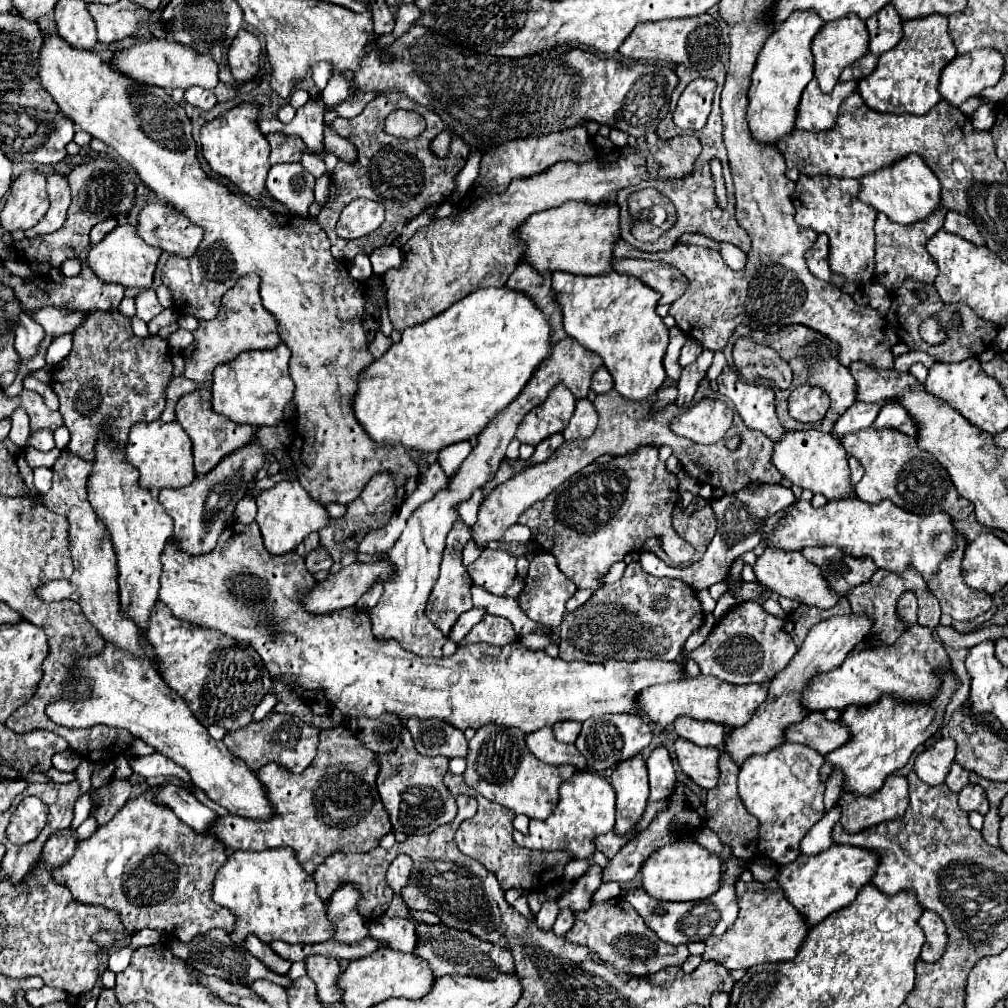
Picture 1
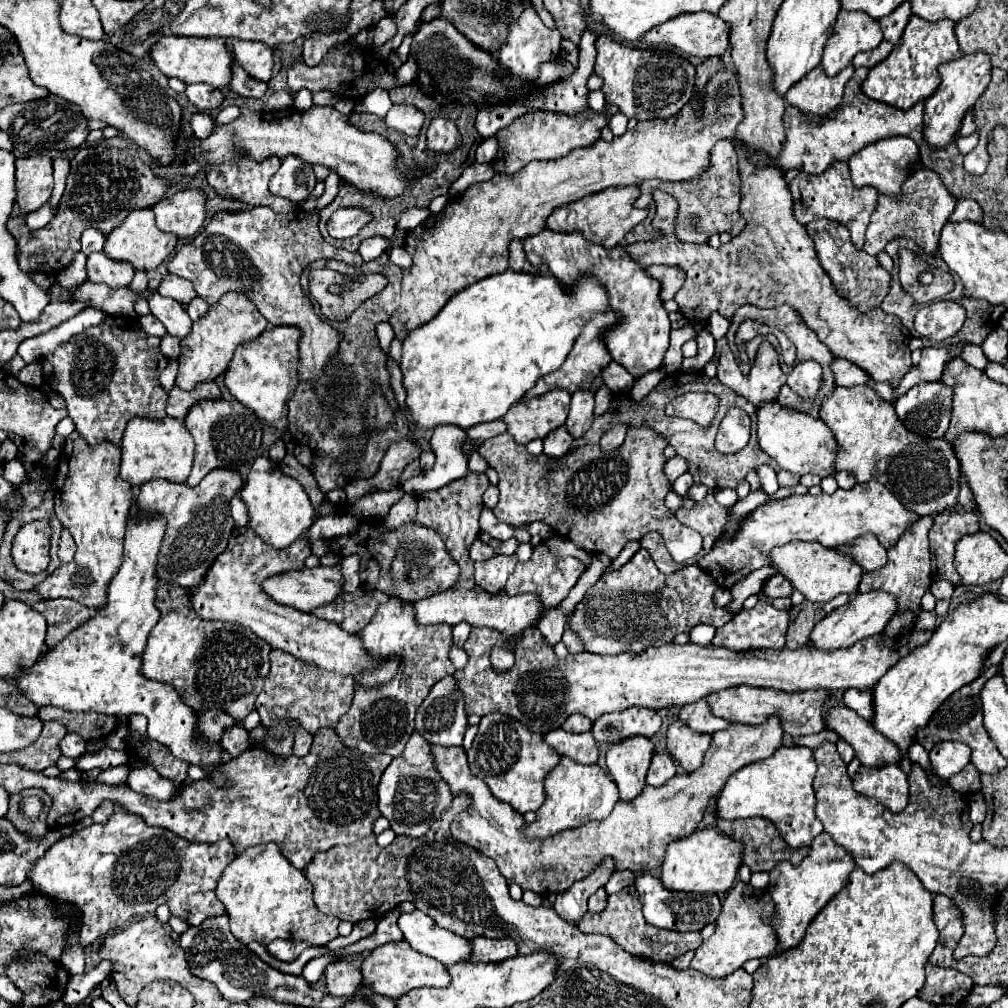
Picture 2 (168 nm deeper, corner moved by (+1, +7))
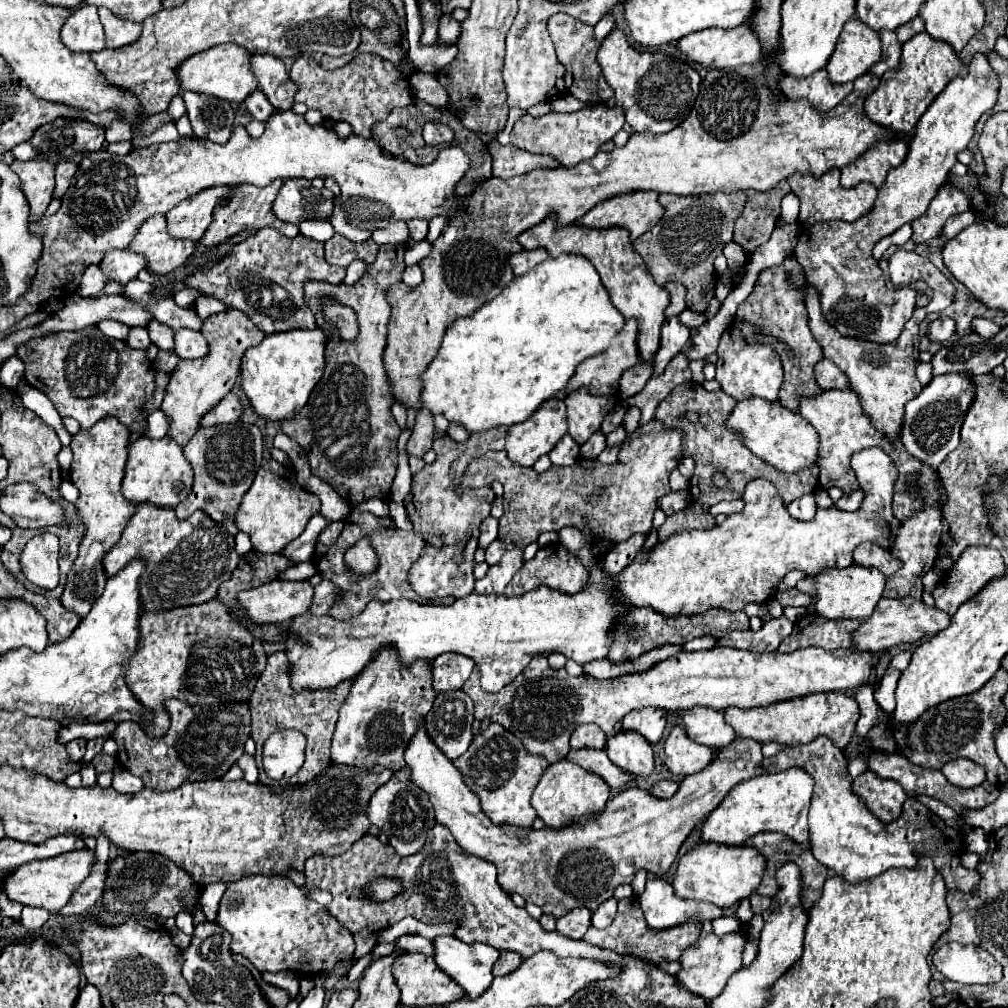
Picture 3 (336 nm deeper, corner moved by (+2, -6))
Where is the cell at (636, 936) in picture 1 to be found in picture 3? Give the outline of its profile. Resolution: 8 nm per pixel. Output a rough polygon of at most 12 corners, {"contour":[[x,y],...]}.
{"contour":[[638,897],[618,901],[606,929],[582,939],[618,955],[678,961],[700,921],[650,929]]}

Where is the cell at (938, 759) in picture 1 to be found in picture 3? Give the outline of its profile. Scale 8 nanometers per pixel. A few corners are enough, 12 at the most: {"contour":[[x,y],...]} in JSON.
{"contour":[[968,759],[944,765],[942,773],[956,787],[978,787],[986,773]]}

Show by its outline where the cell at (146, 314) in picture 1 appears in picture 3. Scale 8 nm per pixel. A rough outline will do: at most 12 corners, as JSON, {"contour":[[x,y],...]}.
{"contour":[[176,331],[176,355],[200,359],[208,355],[202,333]]}

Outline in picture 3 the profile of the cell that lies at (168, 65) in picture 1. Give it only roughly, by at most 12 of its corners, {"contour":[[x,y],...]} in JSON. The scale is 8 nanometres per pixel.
{"contour":[[216,45],[178,69],[190,91],[242,103],[258,87],[252,53]]}

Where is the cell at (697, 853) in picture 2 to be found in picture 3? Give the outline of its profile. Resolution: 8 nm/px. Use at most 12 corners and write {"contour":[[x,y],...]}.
{"contour":[[700,843],[680,857],[678,897],[726,909],[750,897],[766,859]]}

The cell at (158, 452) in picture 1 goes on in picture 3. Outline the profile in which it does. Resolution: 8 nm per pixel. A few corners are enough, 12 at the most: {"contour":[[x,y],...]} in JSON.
{"contour":[[172,439],[128,447],[122,495],[174,509],[194,473]]}

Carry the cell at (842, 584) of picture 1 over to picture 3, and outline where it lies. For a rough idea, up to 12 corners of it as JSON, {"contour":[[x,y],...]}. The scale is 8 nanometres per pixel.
{"contour":[[876,543],[858,545],[854,561],[888,577],[900,561]]}

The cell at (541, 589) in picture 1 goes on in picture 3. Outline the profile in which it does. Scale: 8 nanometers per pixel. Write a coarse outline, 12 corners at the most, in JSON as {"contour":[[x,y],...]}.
{"contour":[[560,543],[546,545],[506,585],[514,597],[548,585],[580,591],[590,571]]}

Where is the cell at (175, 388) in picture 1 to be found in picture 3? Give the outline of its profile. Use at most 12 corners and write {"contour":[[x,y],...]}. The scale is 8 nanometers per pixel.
{"contour":[[228,393],[202,417],[202,427],[236,423],[242,415],[238,395]]}

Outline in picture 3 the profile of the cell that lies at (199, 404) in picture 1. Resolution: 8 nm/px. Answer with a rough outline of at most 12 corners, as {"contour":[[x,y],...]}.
{"contour":[[252,423],[200,427],[184,447],[190,495],[232,535],[234,513],[262,465]]}

